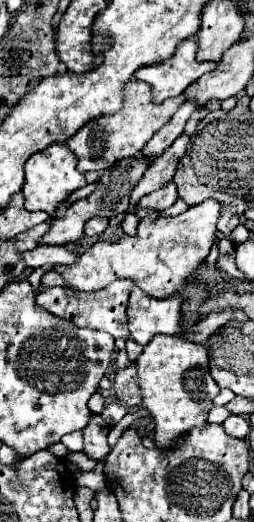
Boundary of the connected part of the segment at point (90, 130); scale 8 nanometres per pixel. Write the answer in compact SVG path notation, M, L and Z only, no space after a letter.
M134 78L126 84L124 98L126 102L120 112L110 116L98 116L98 120L84 124L70 140L66 140L68 148L78 156L78 170L82 174L90 170L106 170L120 158L138 156L150 140L150 136L154 136L154 132L158 132L158 128L162 128L172 118L172 114L184 104L182 96L156 104L152 100L152 88Z

